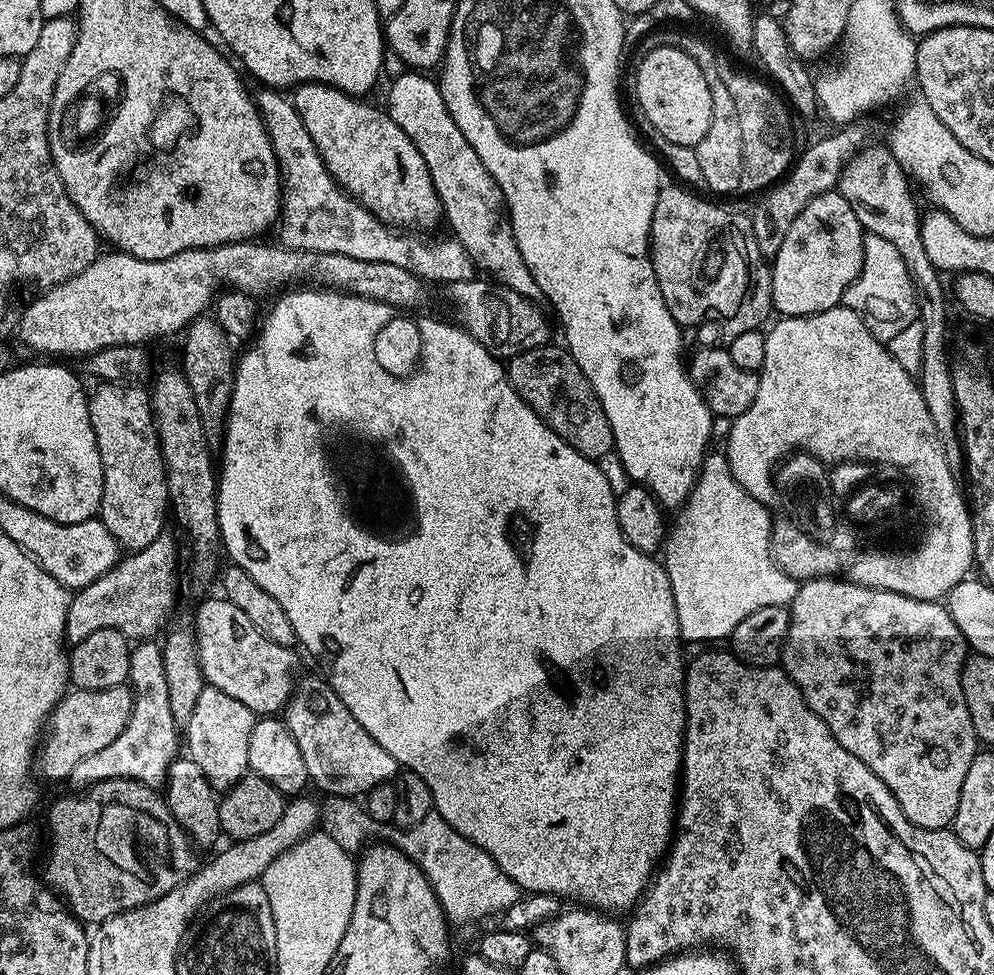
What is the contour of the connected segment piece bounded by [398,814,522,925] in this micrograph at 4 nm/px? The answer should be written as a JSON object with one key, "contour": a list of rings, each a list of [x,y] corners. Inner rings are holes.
{"contour":[[[439,814],[422,818],[418,826],[407,829],[398,840],[398,847],[426,874],[440,903],[440,910],[453,925],[472,924],[486,916],[505,912],[509,904],[518,902],[522,889],[496,865],[474,842],[470,842]]]}

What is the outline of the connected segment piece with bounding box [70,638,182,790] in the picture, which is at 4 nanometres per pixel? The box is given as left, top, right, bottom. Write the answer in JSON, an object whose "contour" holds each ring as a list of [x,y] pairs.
{"contour":[[[145,638],[132,648],[130,670],[127,683],[132,689],[132,713],[122,730],[98,754],[90,754],[74,766],[70,784],[76,790],[84,790],[84,782],[92,785],[110,780],[112,768],[132,768],[146,782],[146,768],[168,768],[177,759],[176,747],[181,747],[182,738],[178,733],[178,723],[170,710],[169,691],[166,688],[166,677],[163,669],[163,647],[155,639]]]}

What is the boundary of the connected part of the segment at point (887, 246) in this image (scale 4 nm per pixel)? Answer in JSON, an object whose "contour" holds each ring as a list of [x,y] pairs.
{"contour":[[[866,234],[863,240],[863,264],[859,278],[843,292],[841,303],[854,310],[863,324],[880,343],[887,344],[908,324],[917,321],[919,301],[915,281],[908,267],[893,245],[886,238]]]}

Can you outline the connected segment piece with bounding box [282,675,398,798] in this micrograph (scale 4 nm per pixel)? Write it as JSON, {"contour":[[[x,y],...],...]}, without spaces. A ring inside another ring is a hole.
{"contour":[[[319,675],[302,676],[295,681],[292,696],[282,709],[282,719],[290,734],[294,734],[294,742],[298,742],[309,781],[328,796],[353,798],[363,797],[374,786],[389,783],[398,772],[394,757],[358,726],[358,718],[346,710],[327,679]]]}

